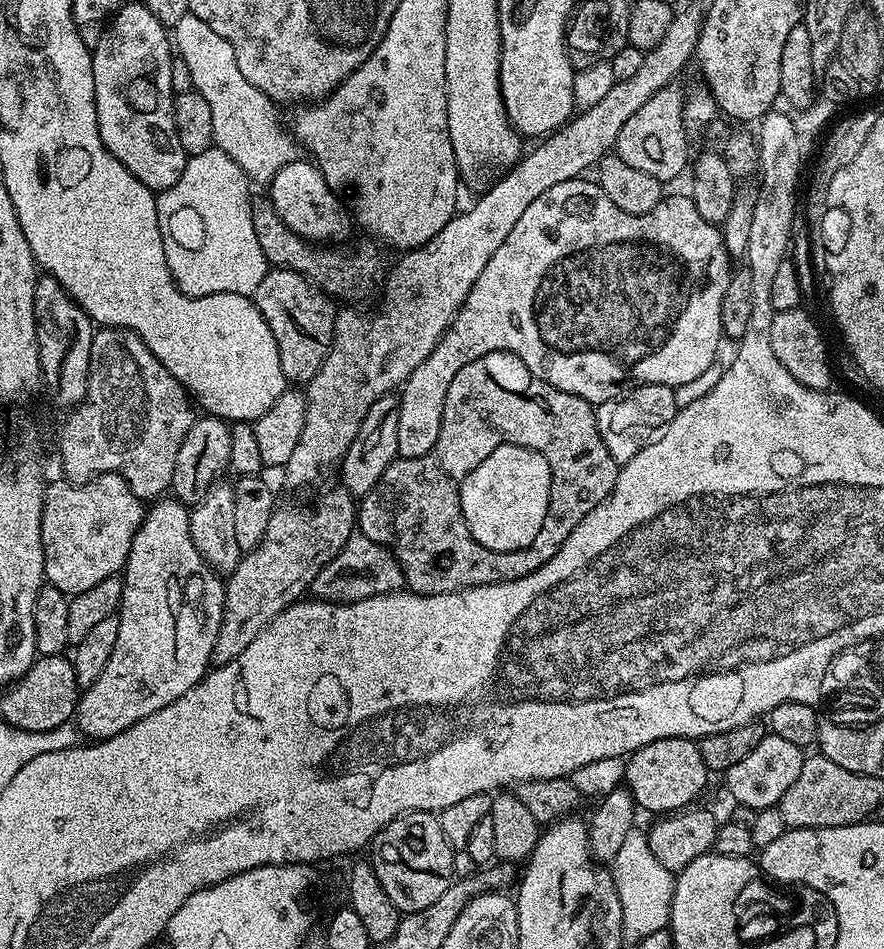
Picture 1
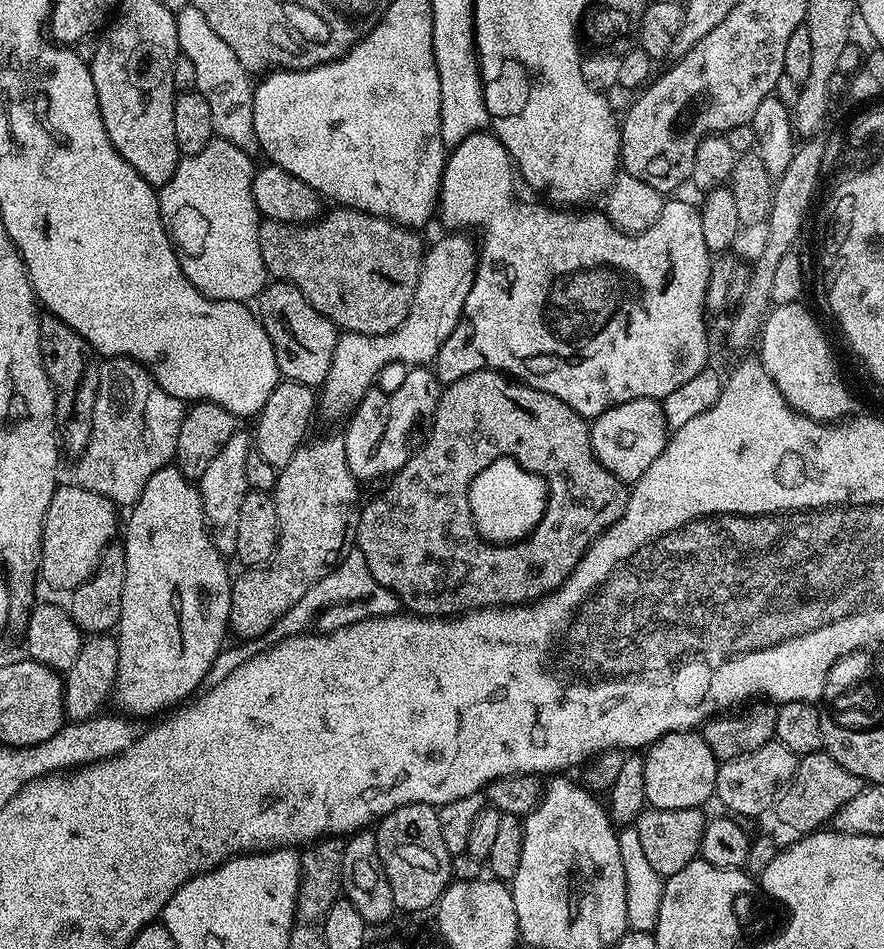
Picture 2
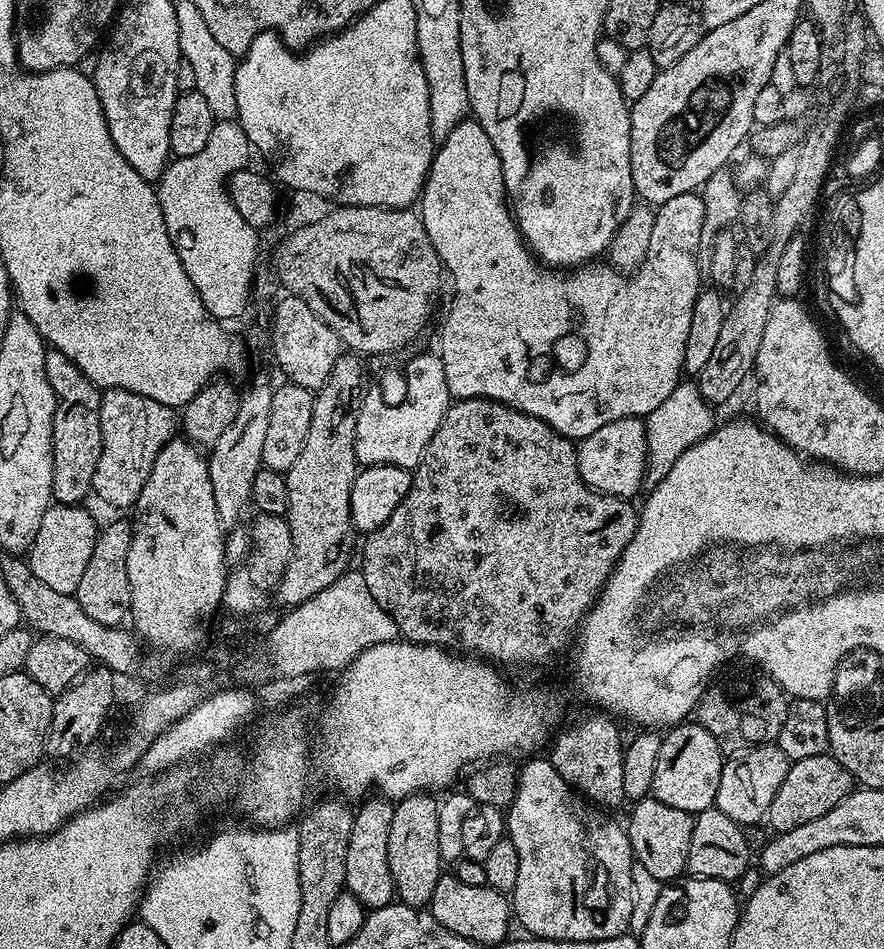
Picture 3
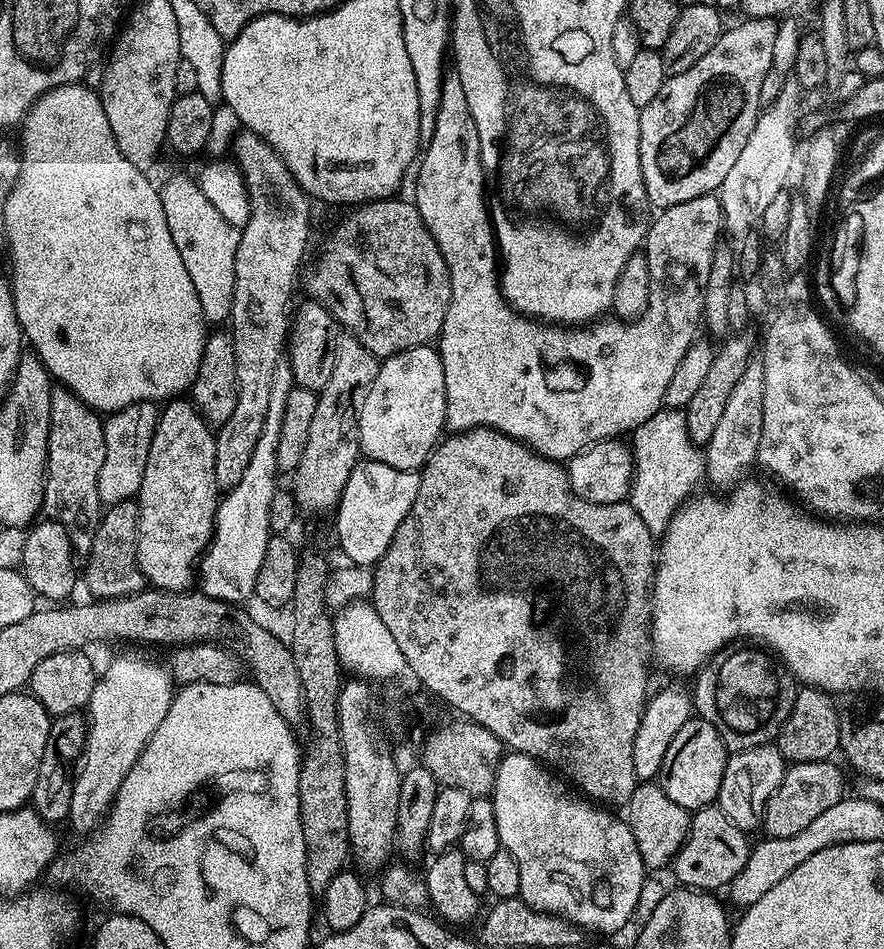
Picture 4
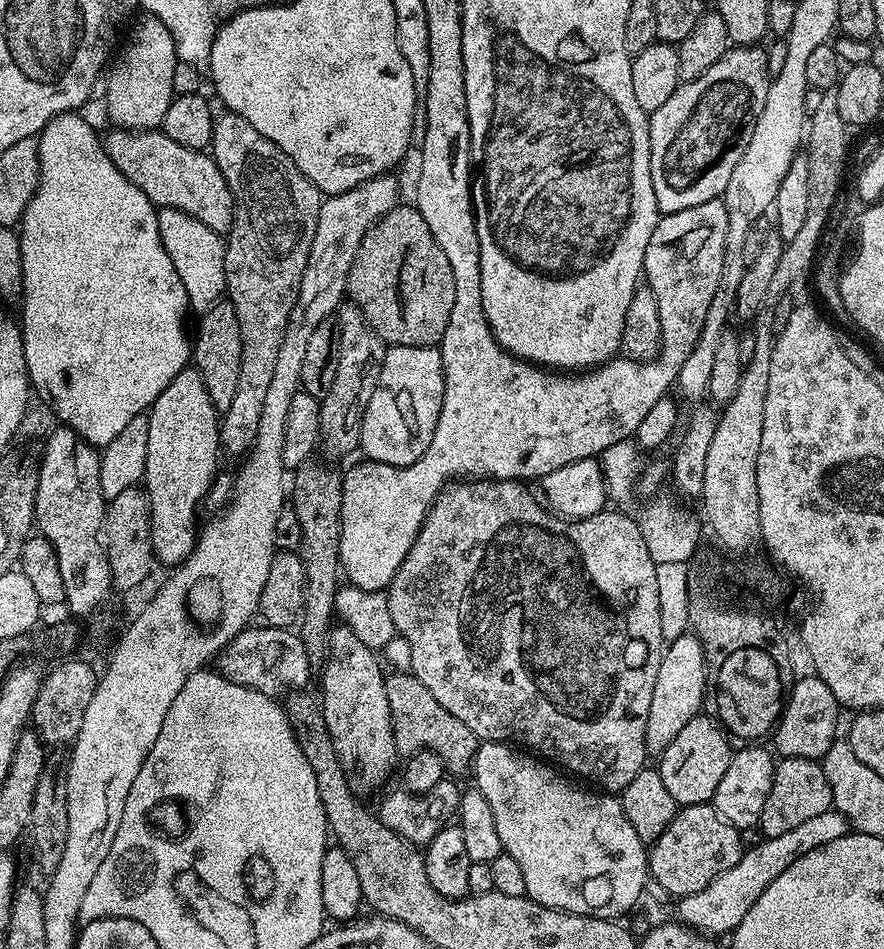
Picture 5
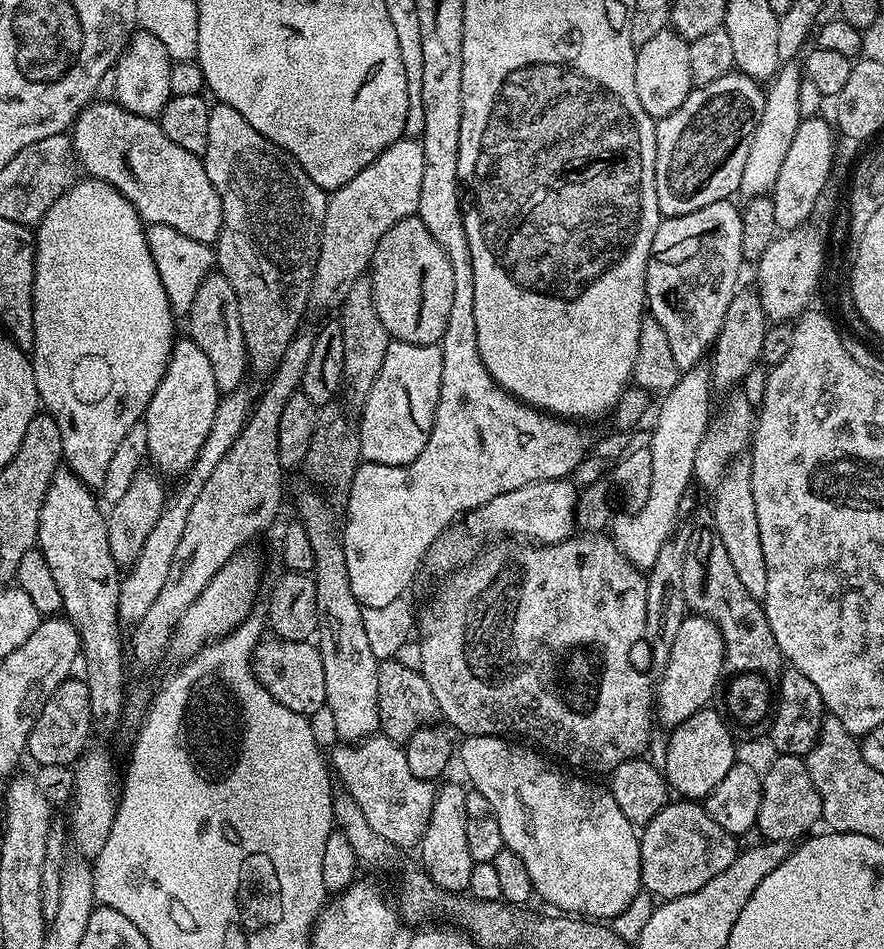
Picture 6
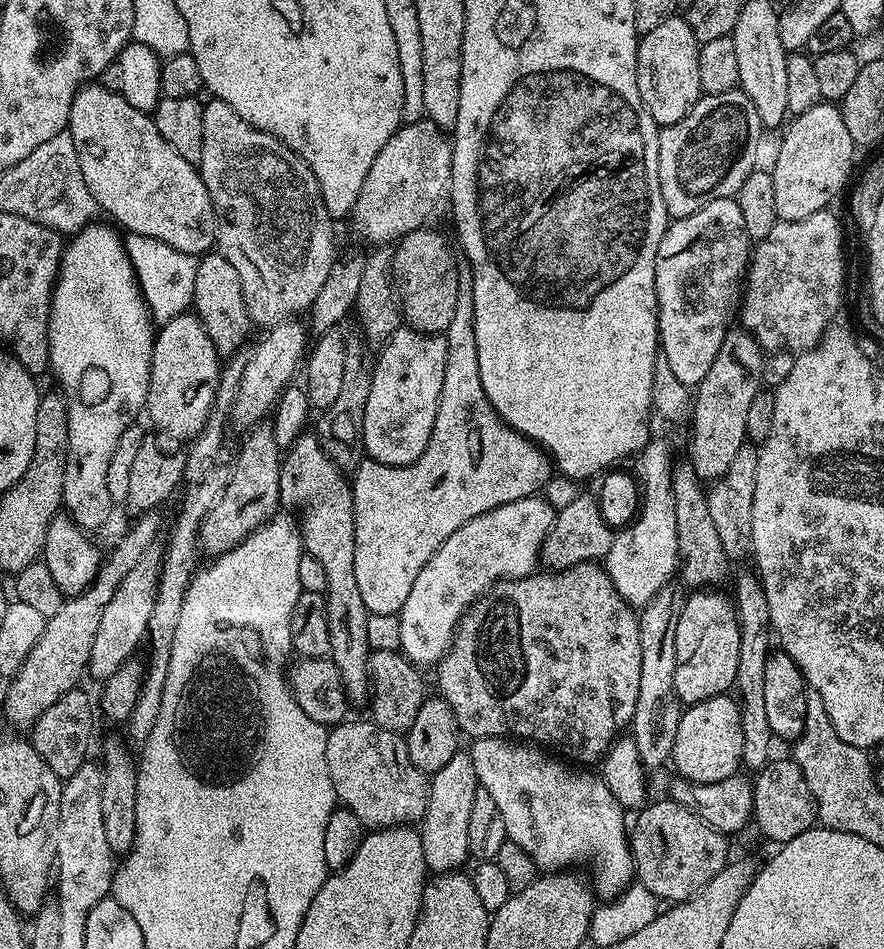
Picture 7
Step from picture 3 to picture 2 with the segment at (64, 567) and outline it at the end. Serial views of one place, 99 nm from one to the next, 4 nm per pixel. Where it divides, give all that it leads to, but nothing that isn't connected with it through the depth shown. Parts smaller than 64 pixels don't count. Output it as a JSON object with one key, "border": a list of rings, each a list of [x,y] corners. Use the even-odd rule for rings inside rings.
{"border":[[[69,482],[68,485],[57,487],[56,493],[54,494],[54,498],[50,498],[50,506],[46,510],[46,518],[44,519],[44,541],[42,542],[42,562],[40,563],[40,574],[39,579],[41,581],[44,580],[49,584],[52,588],[61,588],[64,591],[64,594],[71,593],[72,589],[77,588],[79,584],[82,582],[86,582],[89,578],[94,574],[94,570],[98,566],[98,562],[102,558],[102,554],[105,550],[108,549],[108,545],[113,543],[115,534],[118,532],[118,524],[116,528],[116,512],[118,512],[117,505],[113,504],[112,501],[108,500],[102,494],[98,494],[97,492],[91,492],[90,490],[86,490],[85,488],[77,486],[75,483]]]}

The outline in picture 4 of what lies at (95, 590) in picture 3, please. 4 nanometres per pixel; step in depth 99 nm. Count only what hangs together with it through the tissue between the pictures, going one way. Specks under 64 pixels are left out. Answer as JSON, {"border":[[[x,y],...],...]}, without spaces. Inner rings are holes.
{"border":[[[135,499],[123,500],[117,504],[107,505],[99,517],[92,532],[92,548],[86,554],[88,565],[82,568],[82,584],[88,587],[88,596],[97,600],[117,599],[120,596],[134,595],[146,588],[142,570],[138,566],[136,551],[138,550],[138,514],[140,505]]]}

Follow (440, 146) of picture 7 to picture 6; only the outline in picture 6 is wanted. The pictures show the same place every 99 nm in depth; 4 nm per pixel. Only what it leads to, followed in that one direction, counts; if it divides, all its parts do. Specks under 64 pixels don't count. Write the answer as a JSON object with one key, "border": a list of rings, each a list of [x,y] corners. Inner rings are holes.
{"border":[[[401,138],[394,141],[370,166],[366,166],[346,186],[335,189],[329,195],[326,206],[326,222],[320,232],[320,253],[316,263],[316,273],[312,279],[309,305],[315,308],[339,309],[344,303],[346,294],[350,294],[350,286],[354,286],[356,280],[361,279],[369,271],[372,263],[372,255],[378,246],[378,242],[390,226],[402,222],[402,218],[414,216],[418,213],[418,198],[422,198],[422,172],[426,170],[424,161],[424,146],[419,139]]]}

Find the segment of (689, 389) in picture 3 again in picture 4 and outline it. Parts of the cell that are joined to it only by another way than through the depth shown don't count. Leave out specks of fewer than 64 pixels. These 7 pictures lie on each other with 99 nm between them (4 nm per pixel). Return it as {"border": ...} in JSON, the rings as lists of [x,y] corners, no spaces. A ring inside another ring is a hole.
{"border":[[[662,408],[642,426],[633,429],[630,438],[633,459],[633,484],[629,492],[628,502],[634,506],[638,516],[646,523],[654,536],[661,535],[668,527],[673,514],[694,493],[698,482],[705,477],[705,451],[692,443],[683,411]]]}

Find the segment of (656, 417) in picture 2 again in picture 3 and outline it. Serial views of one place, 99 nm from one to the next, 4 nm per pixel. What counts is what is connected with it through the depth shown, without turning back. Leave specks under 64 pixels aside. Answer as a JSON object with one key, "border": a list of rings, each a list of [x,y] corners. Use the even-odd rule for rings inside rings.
{"border":[[[627,416],[618,418],[614,422],[606,422],[602,430],[594,430],[585,440],[579,441],[576,449],[576,461],[580,477],[583,478],[596,492],[604,492],[608,496],[622,496],[625,498],[635,497],[640,483],[644,484],[648,470],[647,430],[643,419]]]}

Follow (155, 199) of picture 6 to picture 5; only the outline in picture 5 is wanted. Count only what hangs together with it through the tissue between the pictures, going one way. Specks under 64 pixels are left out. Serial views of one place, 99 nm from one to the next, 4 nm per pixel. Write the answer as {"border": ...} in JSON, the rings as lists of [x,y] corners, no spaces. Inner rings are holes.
{"border":[[[113,127],[109,136],[103,137],[104,149],[132,184],[136,184],[150,198],[157,209],[177,208],[210,226],[210,230],[226,234],[232,229],[234,201],[222,170],[213,162],[207,151],[178,146],[163,130],[134,132],[126,128]]]}

